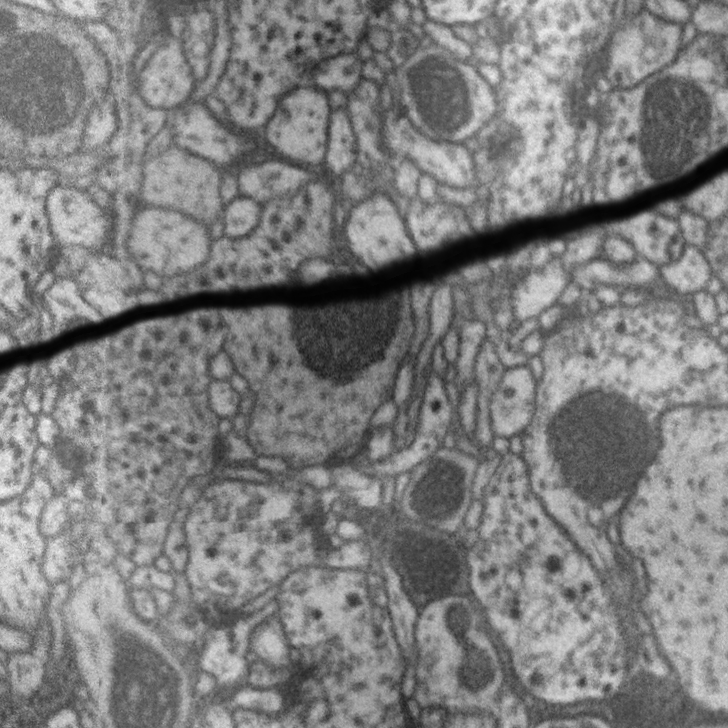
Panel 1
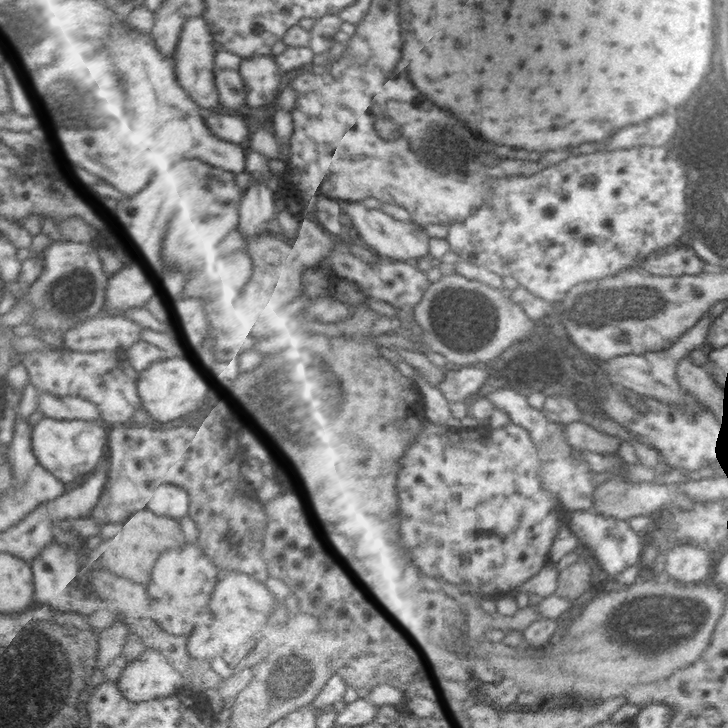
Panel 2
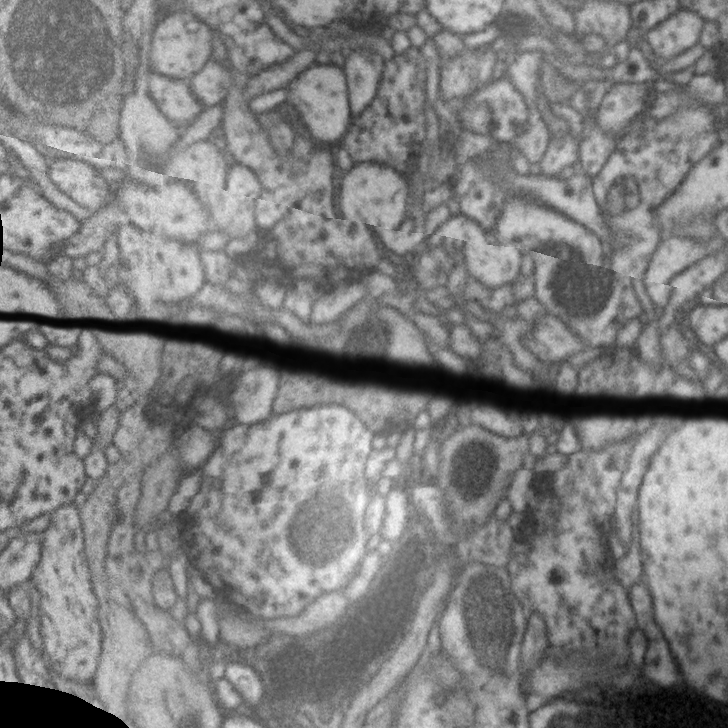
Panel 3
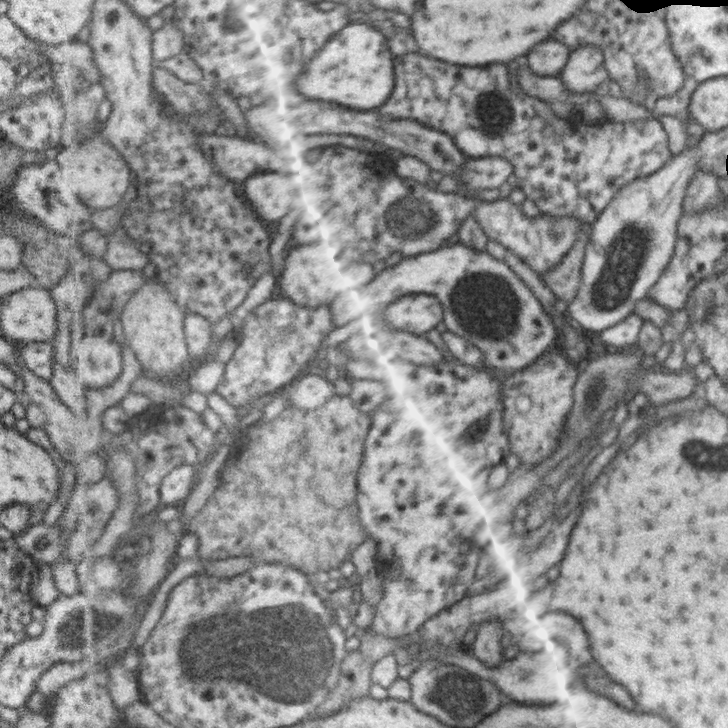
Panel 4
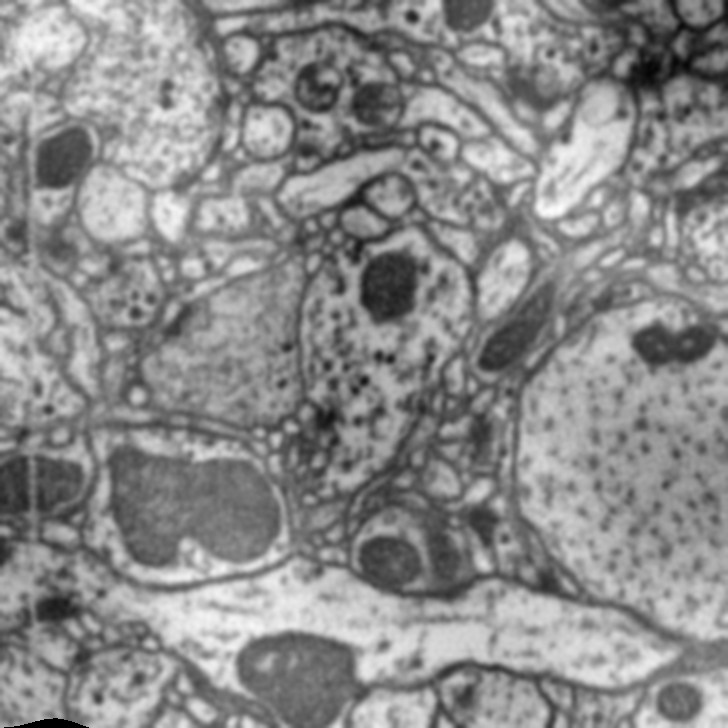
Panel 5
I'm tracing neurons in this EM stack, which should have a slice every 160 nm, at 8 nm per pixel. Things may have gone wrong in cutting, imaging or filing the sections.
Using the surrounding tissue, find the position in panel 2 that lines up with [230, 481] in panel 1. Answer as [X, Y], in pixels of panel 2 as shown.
[419, 527]

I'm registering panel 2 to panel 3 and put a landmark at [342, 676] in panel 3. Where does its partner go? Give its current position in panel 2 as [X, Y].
[641, 450]

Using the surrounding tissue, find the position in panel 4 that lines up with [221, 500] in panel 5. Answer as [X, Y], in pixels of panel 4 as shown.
[278, 640]

